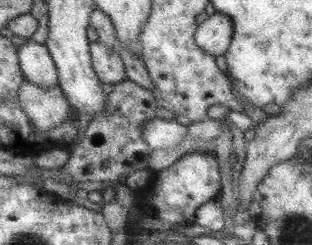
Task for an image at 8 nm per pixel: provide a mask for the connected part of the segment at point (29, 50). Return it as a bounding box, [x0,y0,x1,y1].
[17,40,58,89]

